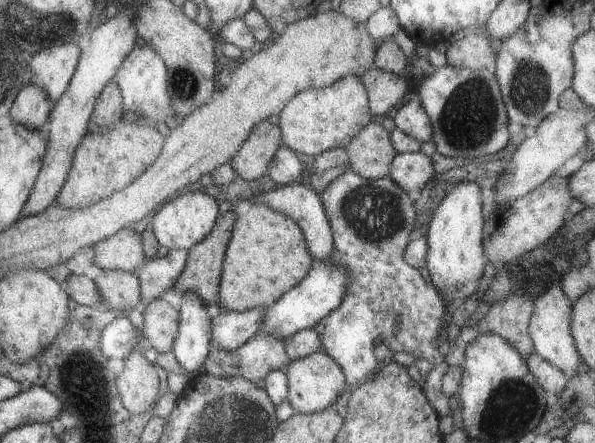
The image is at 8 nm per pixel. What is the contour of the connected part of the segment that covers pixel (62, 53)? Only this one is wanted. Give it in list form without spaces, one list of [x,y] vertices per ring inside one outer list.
[[[63,43],[47,46],[35,53],[28,62],[30,84],[47,93],[53,105],[67,90],[76,71],[82,44]]]

